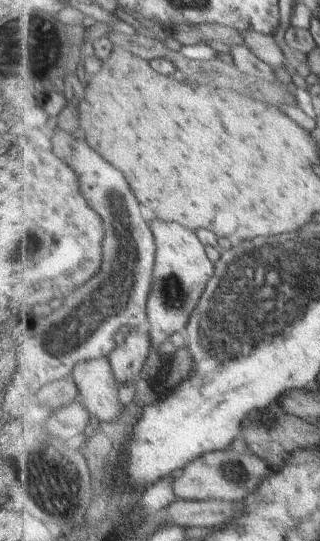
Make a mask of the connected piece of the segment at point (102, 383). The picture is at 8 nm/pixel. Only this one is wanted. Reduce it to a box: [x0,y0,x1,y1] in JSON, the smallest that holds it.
[71,356,124,421]

